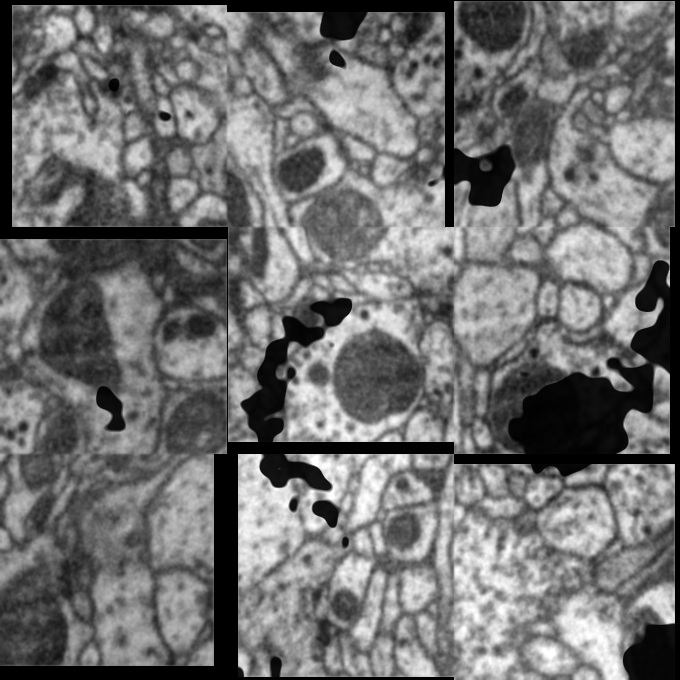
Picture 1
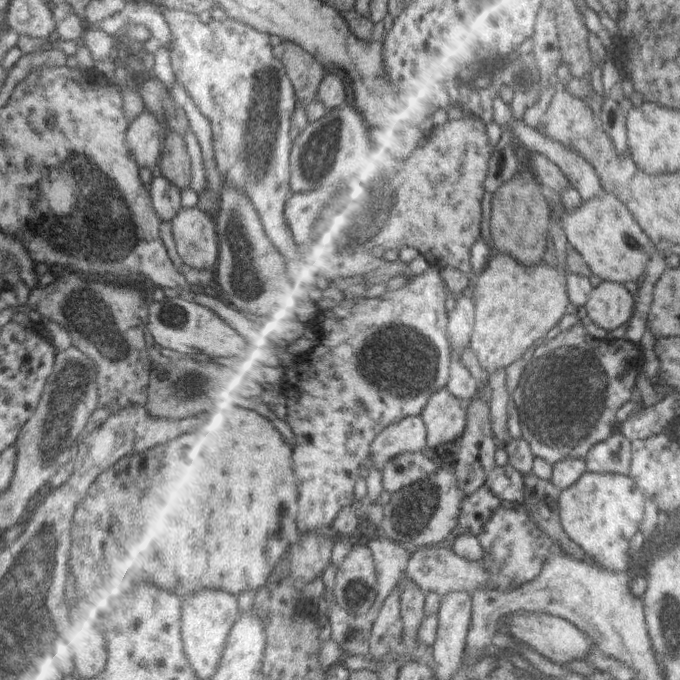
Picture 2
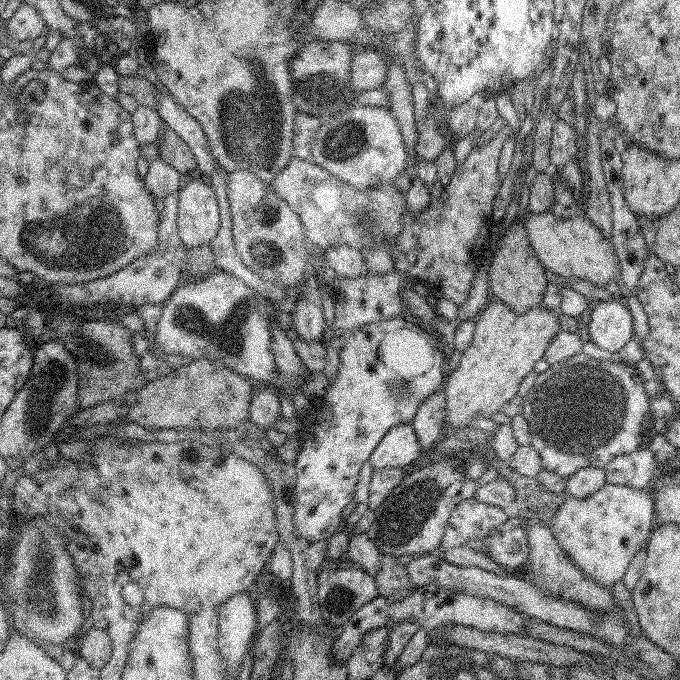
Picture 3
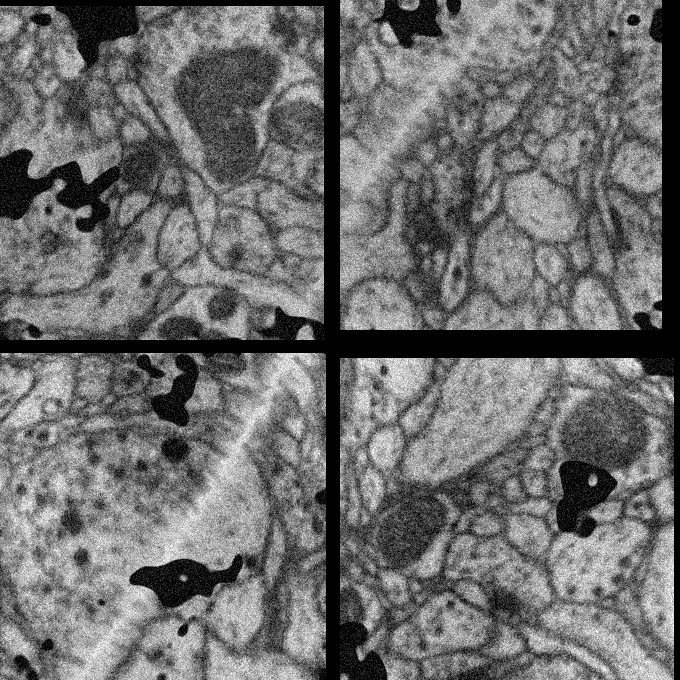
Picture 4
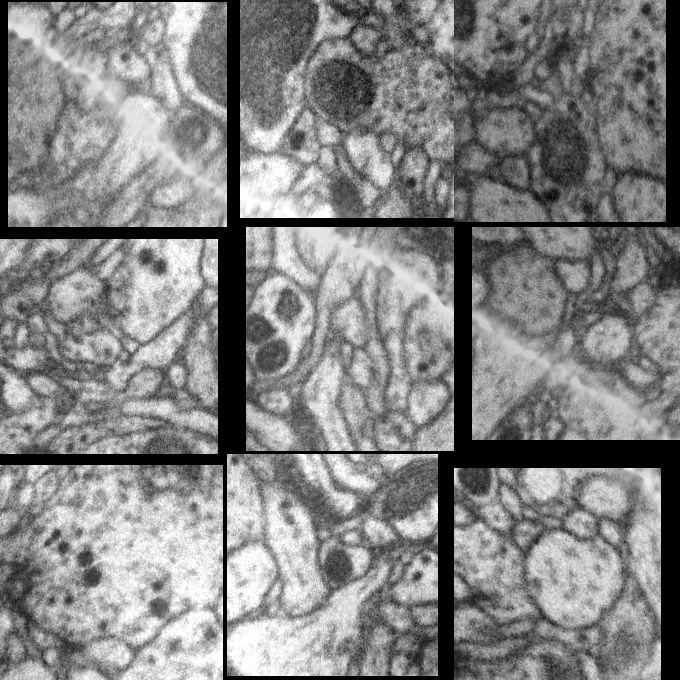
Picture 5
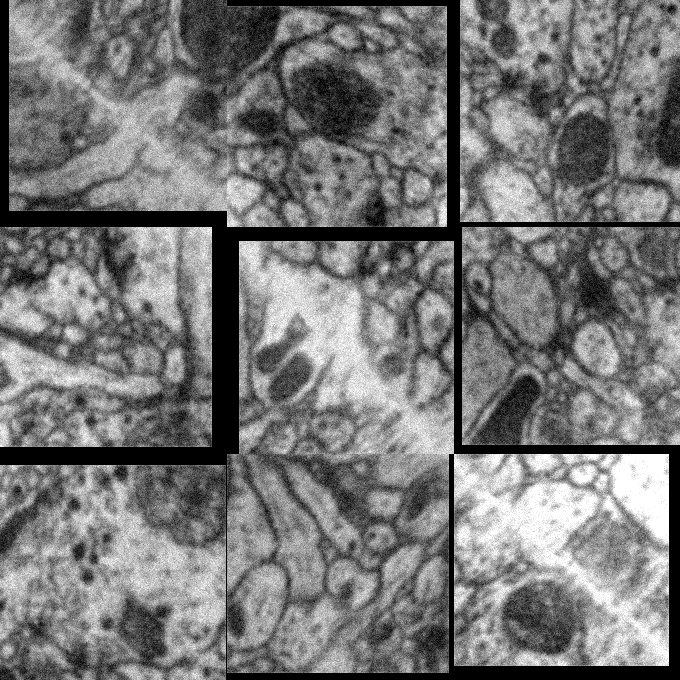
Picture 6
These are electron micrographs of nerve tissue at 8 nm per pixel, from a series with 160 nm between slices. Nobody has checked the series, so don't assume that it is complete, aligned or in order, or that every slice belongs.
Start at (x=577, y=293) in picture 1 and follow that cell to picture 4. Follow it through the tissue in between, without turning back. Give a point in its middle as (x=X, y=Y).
(x=596, y=311)

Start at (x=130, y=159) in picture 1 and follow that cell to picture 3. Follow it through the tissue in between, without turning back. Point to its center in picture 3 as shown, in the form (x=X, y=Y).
(x=147, y=124)

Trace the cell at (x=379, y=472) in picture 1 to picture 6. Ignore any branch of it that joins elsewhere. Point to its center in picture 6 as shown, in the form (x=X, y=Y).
(x=432, y=380)

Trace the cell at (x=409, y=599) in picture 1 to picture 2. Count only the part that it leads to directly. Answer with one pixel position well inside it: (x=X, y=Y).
(x=437, y=570)

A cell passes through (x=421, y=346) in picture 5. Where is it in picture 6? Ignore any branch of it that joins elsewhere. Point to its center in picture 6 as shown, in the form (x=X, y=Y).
(x=435, y=314)

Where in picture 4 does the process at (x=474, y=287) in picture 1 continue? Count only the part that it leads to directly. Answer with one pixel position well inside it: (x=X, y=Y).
(x=490, y=390)

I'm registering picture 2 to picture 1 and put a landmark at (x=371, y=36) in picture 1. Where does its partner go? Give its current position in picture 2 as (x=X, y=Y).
(x=368, y=18)

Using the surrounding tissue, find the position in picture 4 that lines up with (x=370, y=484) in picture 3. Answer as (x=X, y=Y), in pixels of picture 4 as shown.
(x=361, y=500)

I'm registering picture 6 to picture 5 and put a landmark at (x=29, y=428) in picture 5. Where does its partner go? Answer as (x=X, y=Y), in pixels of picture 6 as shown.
(x=15, y=400)

